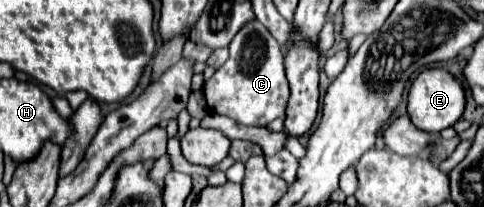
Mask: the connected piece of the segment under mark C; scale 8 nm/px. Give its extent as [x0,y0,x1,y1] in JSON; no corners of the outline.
[203,19,289,127]

